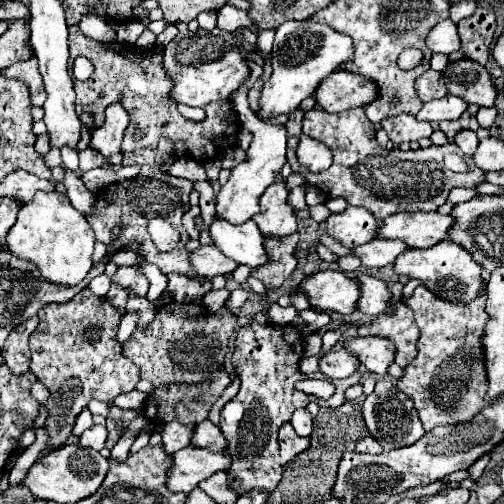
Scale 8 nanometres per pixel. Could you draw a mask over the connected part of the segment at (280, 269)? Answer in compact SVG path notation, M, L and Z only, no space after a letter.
M292 234L286 238L268 238L264 242L268 262L258 268L252 268L252 276L264 282L266 288L272 288L272 290L280 288L282 282L292 274L296 266L296 258L294 258L296 242L298 242L298 234Z

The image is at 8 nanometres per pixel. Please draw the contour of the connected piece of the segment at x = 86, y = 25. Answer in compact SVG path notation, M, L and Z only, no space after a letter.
M84 14L78 22L78 28L88 36L88 38L94 38L94 40L100 40L100 42L110 42L116 38L116 32L114 30L108 30L104 18L96 16L96 14Z

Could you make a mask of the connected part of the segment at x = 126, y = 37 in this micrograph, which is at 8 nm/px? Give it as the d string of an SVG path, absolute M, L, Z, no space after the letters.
M137 20L123 22L117 29L117 42L134 44L146 28L147 25Z

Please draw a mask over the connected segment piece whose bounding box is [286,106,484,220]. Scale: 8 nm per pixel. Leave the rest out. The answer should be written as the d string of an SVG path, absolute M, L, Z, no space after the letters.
M320 106L312 108L304 114L302 120L302 134L316 138L324 142L334 156L334 162L328 170L312 174L304 170L296 160L296 146L298 138L292 136L288 140L288 164L292 166L292 172L306 178L308 184L316 186L322 194L328 198L344 198L352 206L362 206L374 214L376 220L382 220L390 214L396 214L400 210L404 212L434 212L440 204L446 202L448 192L456 186L474 188L476 184L484 182L484 172L474 166L470 156L464 156L468 164L468 172L452 172L444 168L444 154L456 152L456 144L446 146L428 146L422 150L382 150L376 142L376 130L374 124L368 120L364 110L344 110L338 114L330 114L322 110Z

